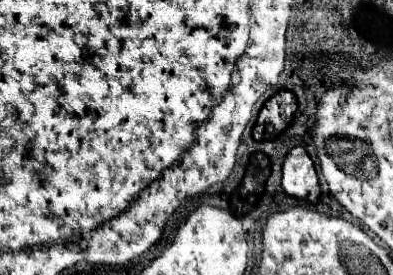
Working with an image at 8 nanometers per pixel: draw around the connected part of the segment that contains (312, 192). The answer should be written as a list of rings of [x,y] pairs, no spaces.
[[[293,147],[283,161],[281,187],[287,195],[315,203],[321,195],[315,165],[303,147]]]

